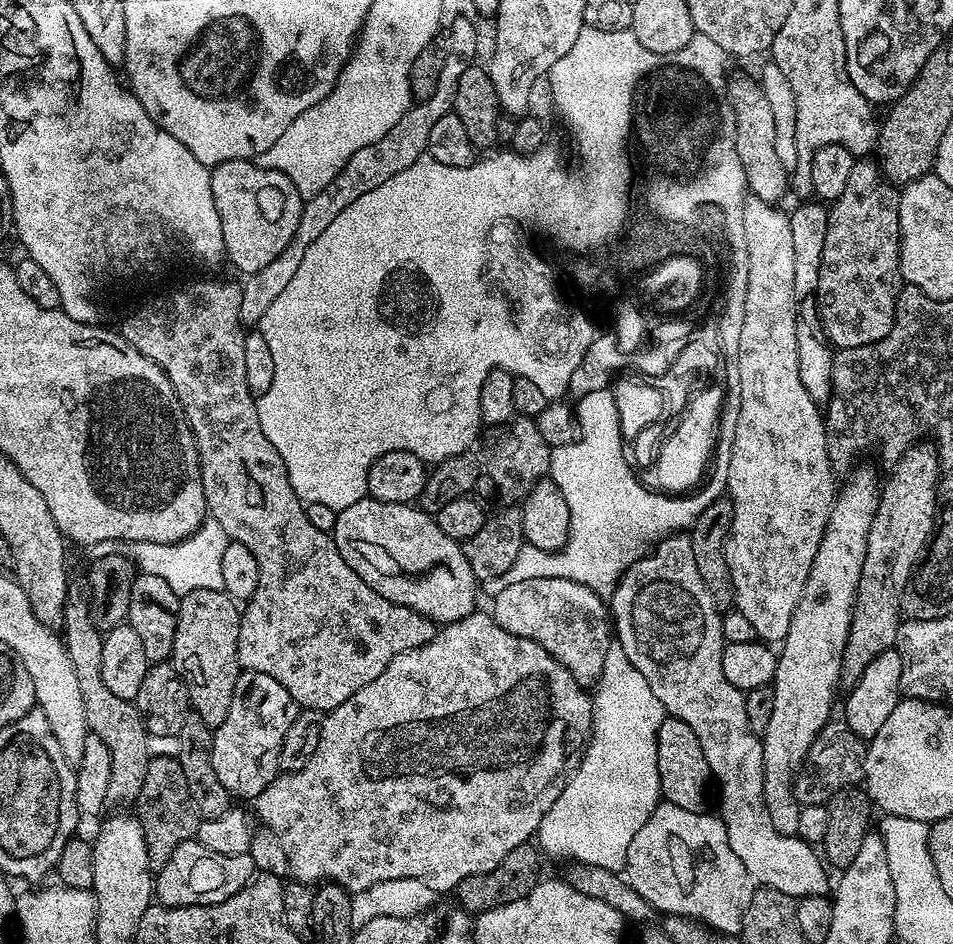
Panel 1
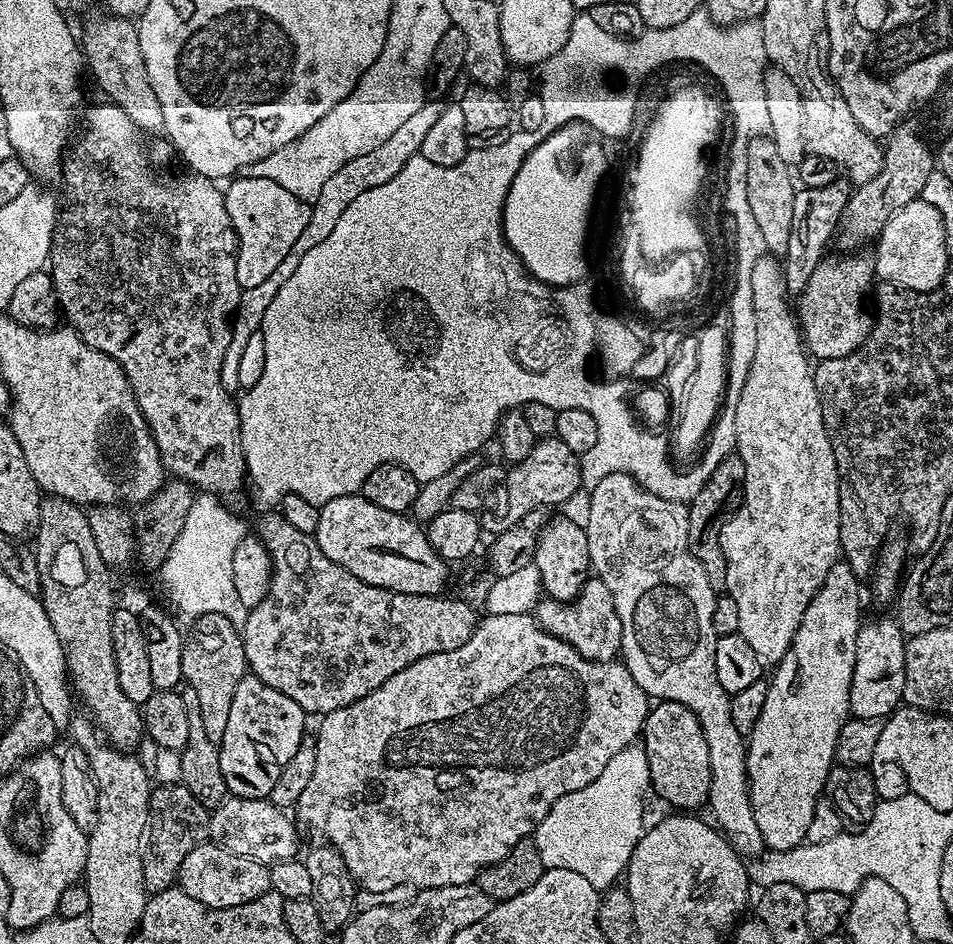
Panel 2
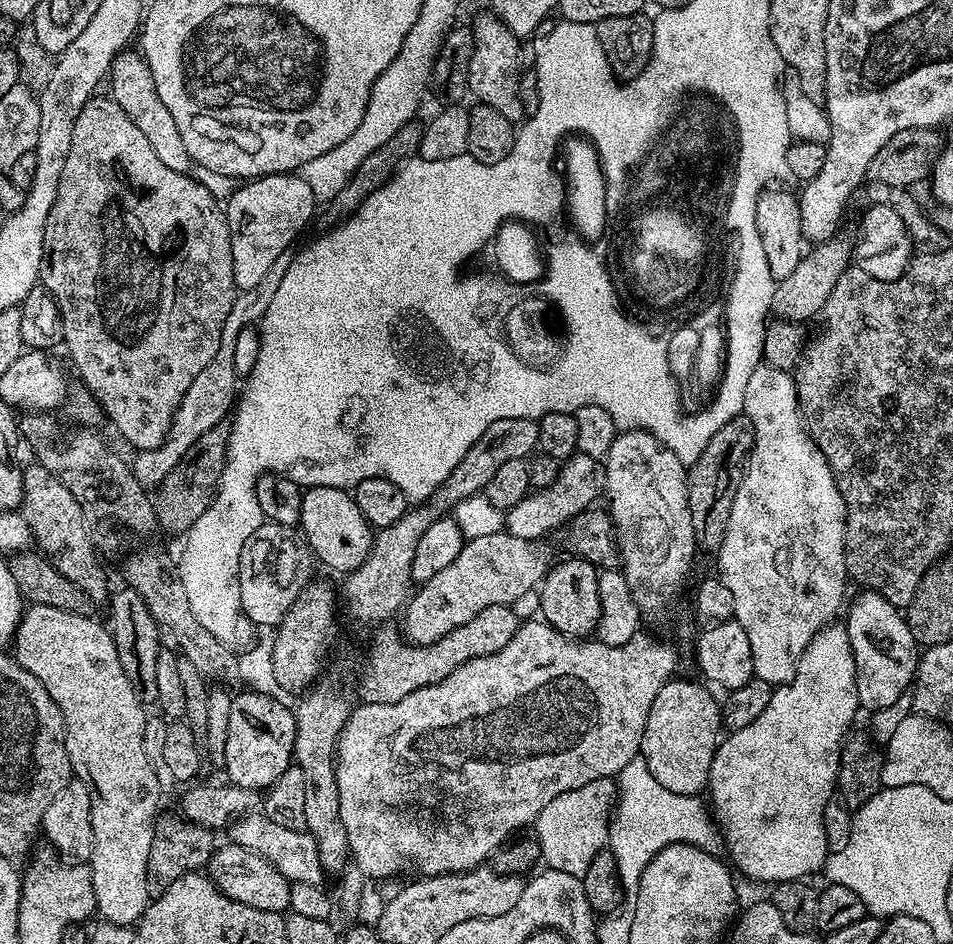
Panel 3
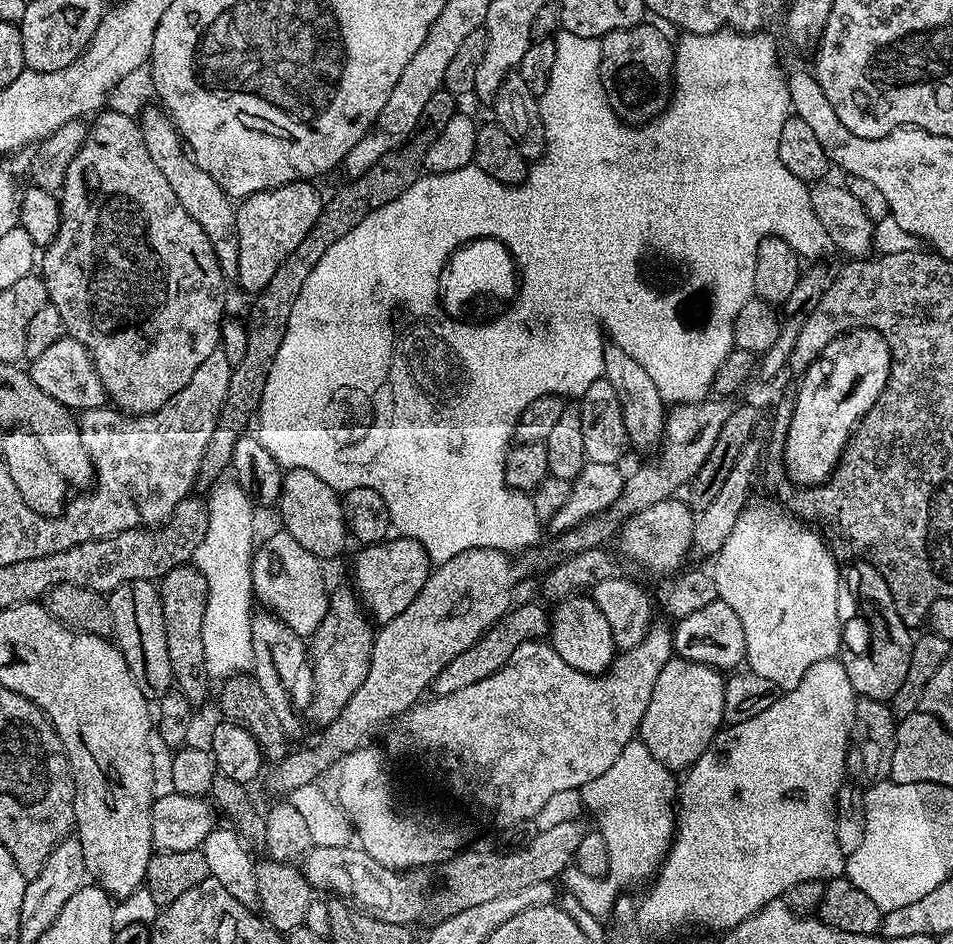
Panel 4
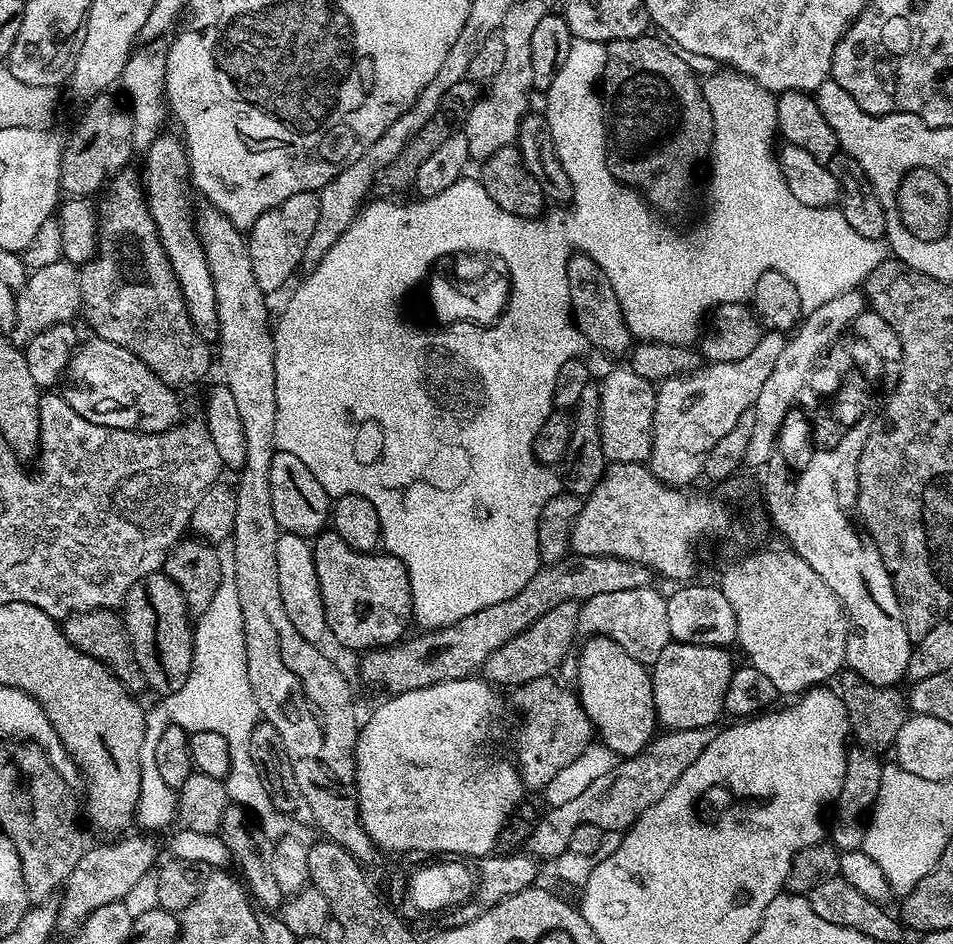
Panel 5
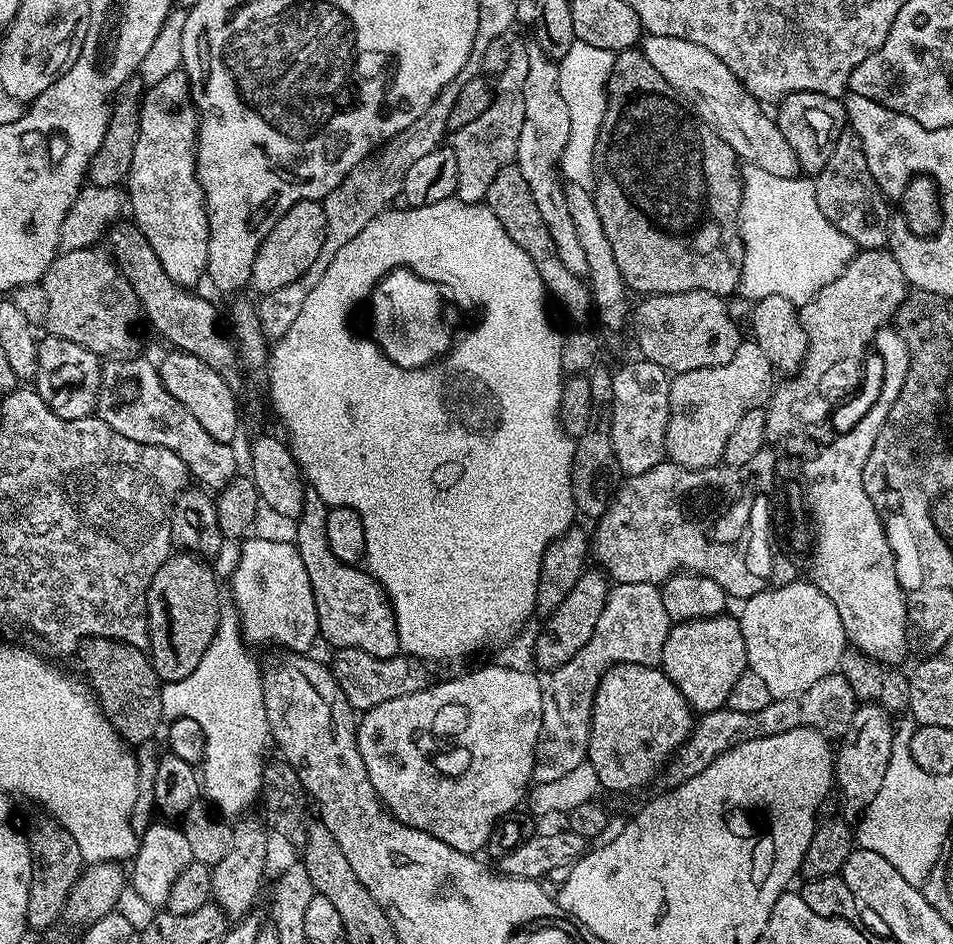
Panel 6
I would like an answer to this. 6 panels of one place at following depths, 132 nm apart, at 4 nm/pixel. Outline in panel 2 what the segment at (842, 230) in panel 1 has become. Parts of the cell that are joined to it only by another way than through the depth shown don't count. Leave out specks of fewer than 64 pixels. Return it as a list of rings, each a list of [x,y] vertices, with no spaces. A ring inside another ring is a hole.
[[[825,255],[818,262],[814,274],[810,274],[810,282],[806,282],[806,290],[798,293],[800,335],[809,357],[817,361],[854,354],[872,333],[874,323],[871,315],[864,316],[864,295],[873,291],[872,280],[877,279],[873,257],[832,255]]]

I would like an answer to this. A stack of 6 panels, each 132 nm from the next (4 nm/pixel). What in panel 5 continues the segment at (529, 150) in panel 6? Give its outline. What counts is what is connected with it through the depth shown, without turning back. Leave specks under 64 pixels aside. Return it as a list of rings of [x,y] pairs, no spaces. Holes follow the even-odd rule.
[[[583,254],[573,255],[568,261],[568,297],[572,307],[572,318],[576,329],[584,335],[585,345],[597,348],[600,352],[624,352],[627,353],[633,347],[634,337],[628,329],[628,323],[624,321],[624,315],[618,302],[616,285],[610,282],[608,273],[598,262],[594,262]]]

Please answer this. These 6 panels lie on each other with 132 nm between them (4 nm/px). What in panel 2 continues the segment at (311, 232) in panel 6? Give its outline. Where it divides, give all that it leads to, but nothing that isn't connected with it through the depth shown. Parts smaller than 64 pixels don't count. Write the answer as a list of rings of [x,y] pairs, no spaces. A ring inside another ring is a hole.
[[[237,175],[229,188],[223,189],[226,214],[230,214],[230,222],[236,231],[236,273],[241,289],[259,286],[281,264],[282,258],[294,250],[294,242],[306,230],[306,222],[310,222],[311,207],[305,201],[294,198],[290,190],[278,186],[278,182],[270,182],[270,178],[246,178]]]

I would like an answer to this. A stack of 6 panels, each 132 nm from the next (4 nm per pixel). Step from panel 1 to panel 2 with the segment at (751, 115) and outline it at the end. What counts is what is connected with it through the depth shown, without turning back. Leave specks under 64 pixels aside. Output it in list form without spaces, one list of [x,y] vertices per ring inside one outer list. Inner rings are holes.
[[[762,135],[748,143],[743,175],[746,178],[746,211],[754,214],[754,222],[758,222],[758,234],[762,234],[765,249],[771,255],[783,258],[790,243],[790,222],[794,222],[794,198],[798,191],[793,169],[782,162],[771,138]]]

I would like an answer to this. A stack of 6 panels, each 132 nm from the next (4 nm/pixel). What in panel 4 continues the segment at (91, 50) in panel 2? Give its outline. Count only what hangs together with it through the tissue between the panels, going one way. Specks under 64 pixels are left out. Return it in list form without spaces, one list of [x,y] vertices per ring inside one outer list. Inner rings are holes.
[[[149,106],[140,113],[138,123],[142,130],[142,138],[146,142],[146,150],[150,150],[150,158],[162,170],[166,182],[170,182],[170,190],[174,190],[182,210],[206,230],[206,238],[214,246],[214,254],[218,258],[218,266],[225,277],[235,277],[238,270],[238,234],[236,233],[236,208],[233,197],[224,193],[222,186],[210,178],[196,165],[185,143],[180,139],[172,117],[160,106]]]

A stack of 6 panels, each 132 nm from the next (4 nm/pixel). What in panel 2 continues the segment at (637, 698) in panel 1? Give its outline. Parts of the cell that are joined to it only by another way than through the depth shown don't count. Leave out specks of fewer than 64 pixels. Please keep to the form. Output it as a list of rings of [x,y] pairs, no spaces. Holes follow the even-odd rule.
[[[639,743],[622,750],[622,754],[614,754],[614,758],[606,762],[606,770],[602,770],[590,786],[582,786],[582,790],[558,798],[537,826],[534,839],[545,869],[574,870],[574,874],[582,874],[590,886],[601,890],[613,887],[619,881],[616,879],[625,875],[634,846],[645,831],[644,791],[647,793],[649,788],[650,766]]]

